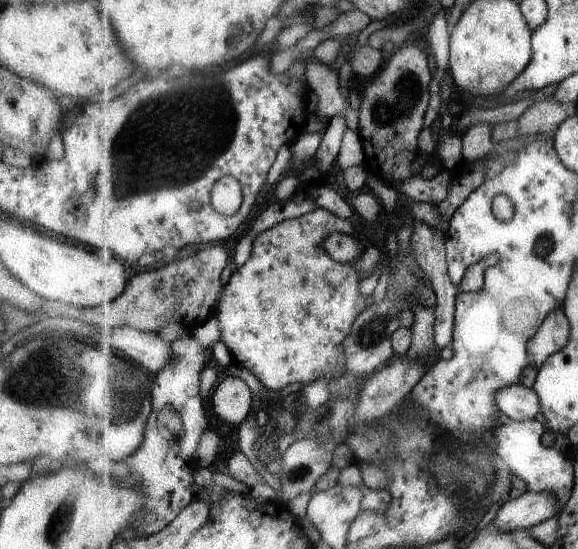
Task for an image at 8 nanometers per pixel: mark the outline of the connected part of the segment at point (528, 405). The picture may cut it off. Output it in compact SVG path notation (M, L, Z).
M517 383L504 390L498 400L502 411L512 420L531 421L537 419L539 413L543 412L542 401L537 390L525 384Z

